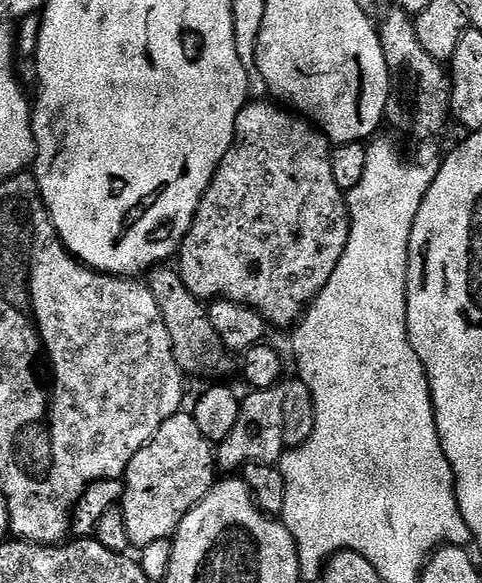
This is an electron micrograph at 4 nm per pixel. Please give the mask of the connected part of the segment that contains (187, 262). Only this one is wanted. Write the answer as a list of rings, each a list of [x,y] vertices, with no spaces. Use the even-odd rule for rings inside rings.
[[[271,100],[248,101],[237,116],[233,144],[229,148],[229,152],[225,152],[225,160],[221,160],[205,196],[197,208],[193,224],[179,248],[177,269],[180,276],[183,277],[185,288],[189,288],[189,292],[193,292],[193,296],[197,296],[201,300],[226,300],[249,306],[258,314],[262,314],[272,327],[287,325],[290,327],[292,324],[298,323],[307,307],[325,288],[325,284],[329,284],[329,276],[333,276],[333,268],[337,268],[337,264],[345,252],[351,231],[351,212],[347,208],[345,191],[337,184],[337,180],[333,180],[332,149],[332,143],[327,135],[298,113],[288,112],[282,105]]]

